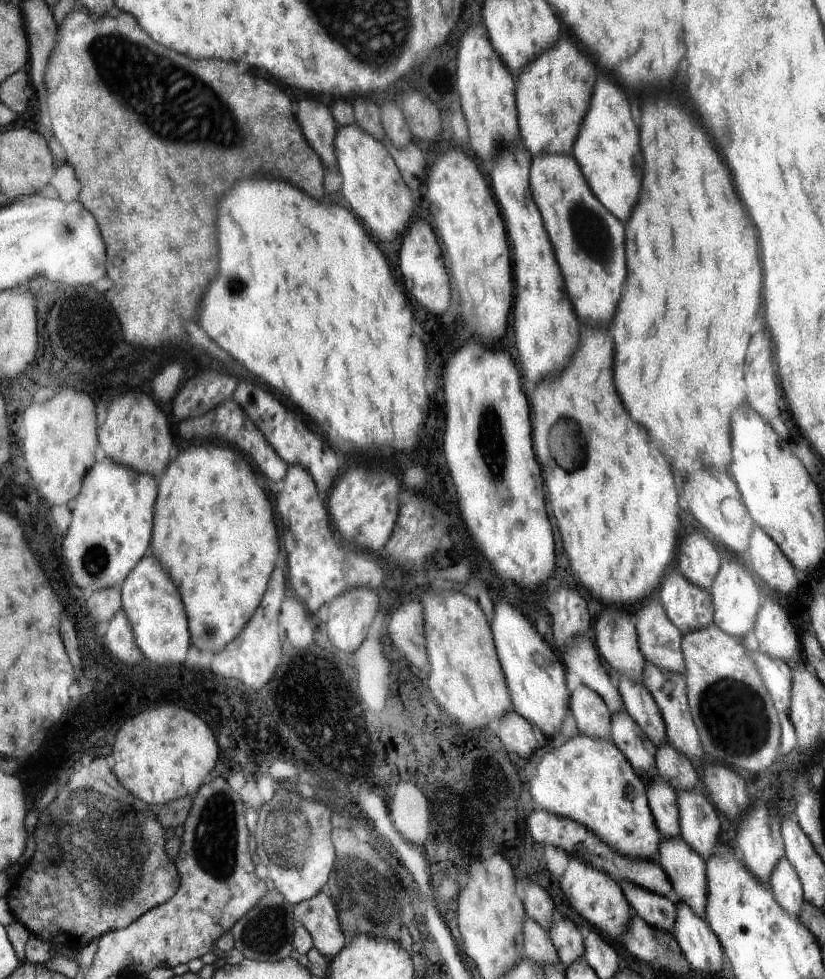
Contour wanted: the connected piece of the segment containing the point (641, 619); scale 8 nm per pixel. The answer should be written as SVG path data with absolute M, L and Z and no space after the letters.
M644 600L636 612L639 649L646 662L658 668L685 676L681 651L682 633L664 613L660 600Z

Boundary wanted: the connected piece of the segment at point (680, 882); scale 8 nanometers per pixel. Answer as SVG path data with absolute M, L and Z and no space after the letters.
M681 836L666 841L659 846L658 864L663 868L673 888L673 899L686 903L694 914L704 917L707 903L707 876L705 860L686 844Z

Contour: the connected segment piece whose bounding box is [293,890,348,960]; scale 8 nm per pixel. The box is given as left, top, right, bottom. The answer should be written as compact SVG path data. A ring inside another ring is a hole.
M320 891L310 900L293 905L293 915L313 938L313 947L333 959L347 943L339 923L339 912L326 891Z

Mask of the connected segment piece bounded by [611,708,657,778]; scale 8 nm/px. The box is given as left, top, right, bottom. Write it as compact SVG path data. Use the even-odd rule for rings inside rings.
M623 708L611 717L612 742L624 754L634 772L642 778L654 766L657 748Z

